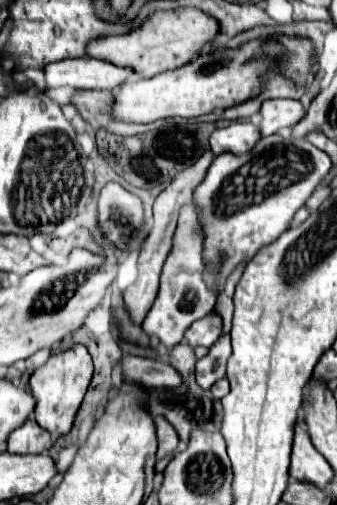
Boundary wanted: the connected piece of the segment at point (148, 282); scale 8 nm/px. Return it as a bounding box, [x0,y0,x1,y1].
[125,150,215,324]

